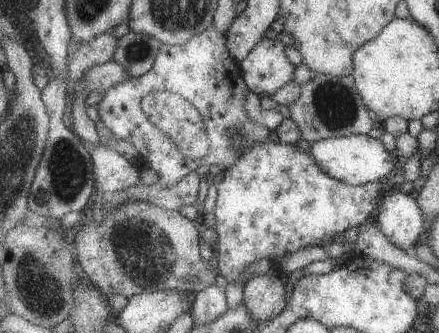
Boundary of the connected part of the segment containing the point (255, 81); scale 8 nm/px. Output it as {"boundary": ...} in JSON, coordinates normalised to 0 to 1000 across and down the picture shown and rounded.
{"boundary":[[[613,105],[547,189],[567,267],[588,291],[624,288],[651,252],[670,249],[674,198],[651,168],[663,150]]]}

